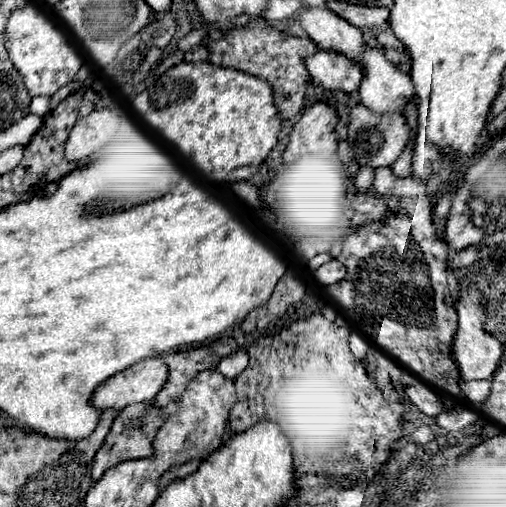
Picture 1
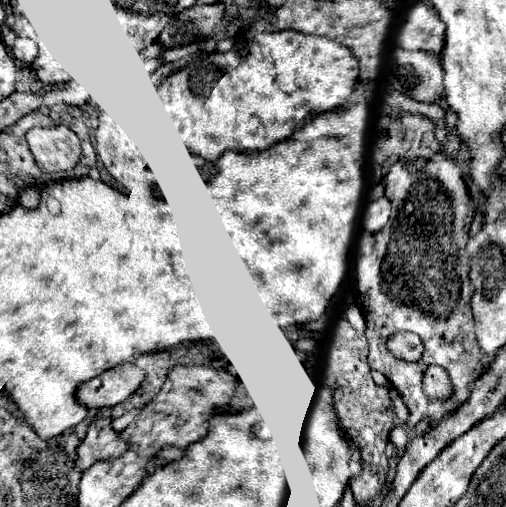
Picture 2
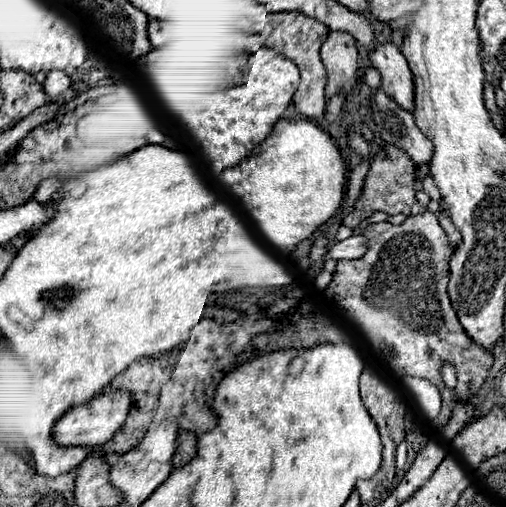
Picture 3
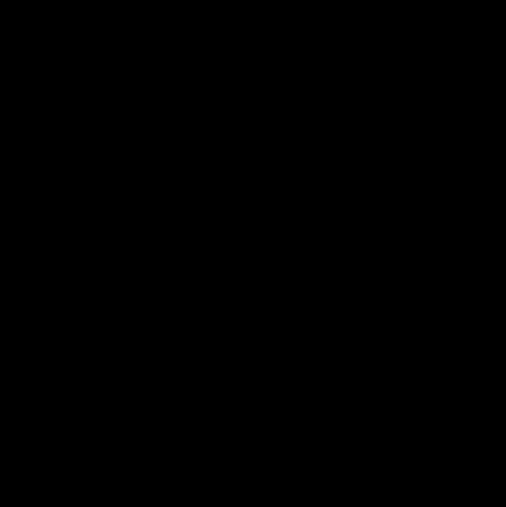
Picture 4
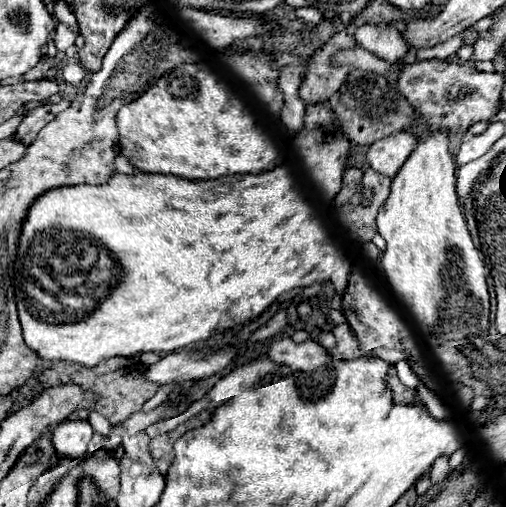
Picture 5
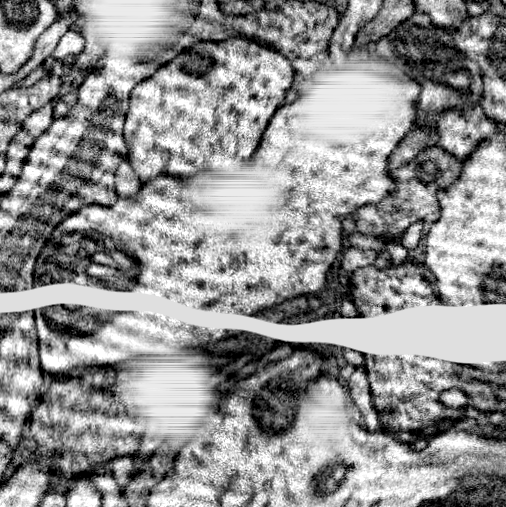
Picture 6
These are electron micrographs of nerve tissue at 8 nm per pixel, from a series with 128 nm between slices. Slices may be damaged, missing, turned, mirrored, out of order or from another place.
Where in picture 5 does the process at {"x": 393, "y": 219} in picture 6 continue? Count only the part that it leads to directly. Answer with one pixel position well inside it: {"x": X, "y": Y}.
{"x": 357, "y": 220}

